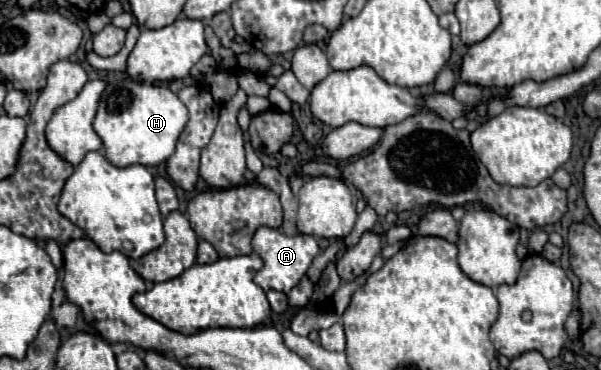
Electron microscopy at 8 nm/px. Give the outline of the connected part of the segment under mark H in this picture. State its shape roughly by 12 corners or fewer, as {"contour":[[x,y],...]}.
{"contour":[[101,72],[93,128],[119,168],[157,166],[187,124],[167,84]]}

